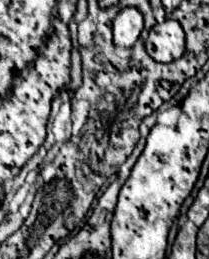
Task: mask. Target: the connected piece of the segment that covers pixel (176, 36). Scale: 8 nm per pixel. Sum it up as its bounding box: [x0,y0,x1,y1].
[145,21,185,63]

